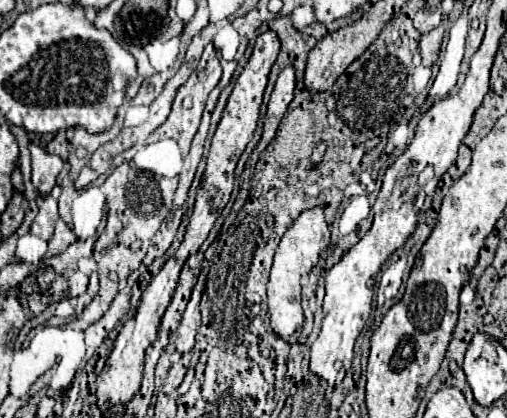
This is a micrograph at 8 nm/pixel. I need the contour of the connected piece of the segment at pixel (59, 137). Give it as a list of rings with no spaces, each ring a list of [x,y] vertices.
[[[58,131],[56,137],[48,143],[46,149],[50,153],[54,153],[54,155],[60,155],[66,161],[68,159],[68,139],[66,139],[66,131]]]

